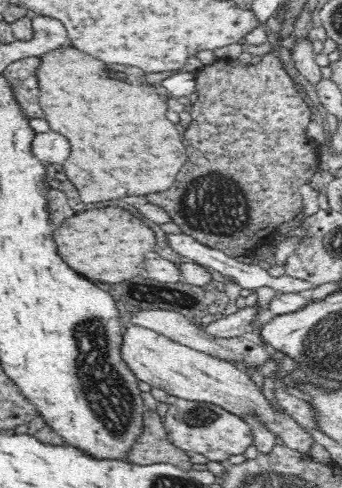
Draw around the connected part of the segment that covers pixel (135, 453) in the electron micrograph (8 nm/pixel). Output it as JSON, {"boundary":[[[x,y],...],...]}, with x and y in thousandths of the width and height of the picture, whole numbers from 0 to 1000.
{"boundary":[[[439,840],[424,844],[418,885],[386,912],[371,941],[404,953],[497,949],[538,965],[567,961],[564,949],[556,947],[556,930],[497,908],[477,857]]]}

